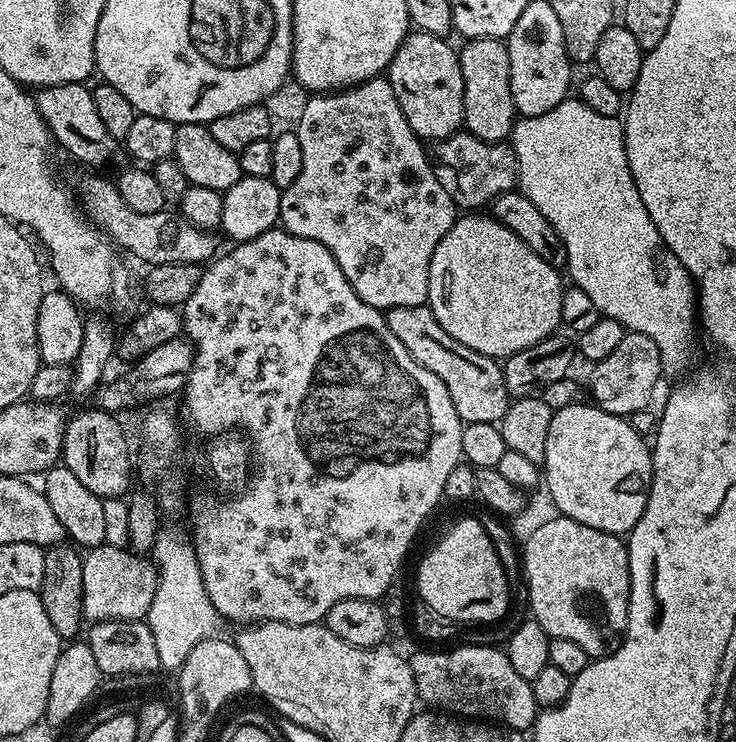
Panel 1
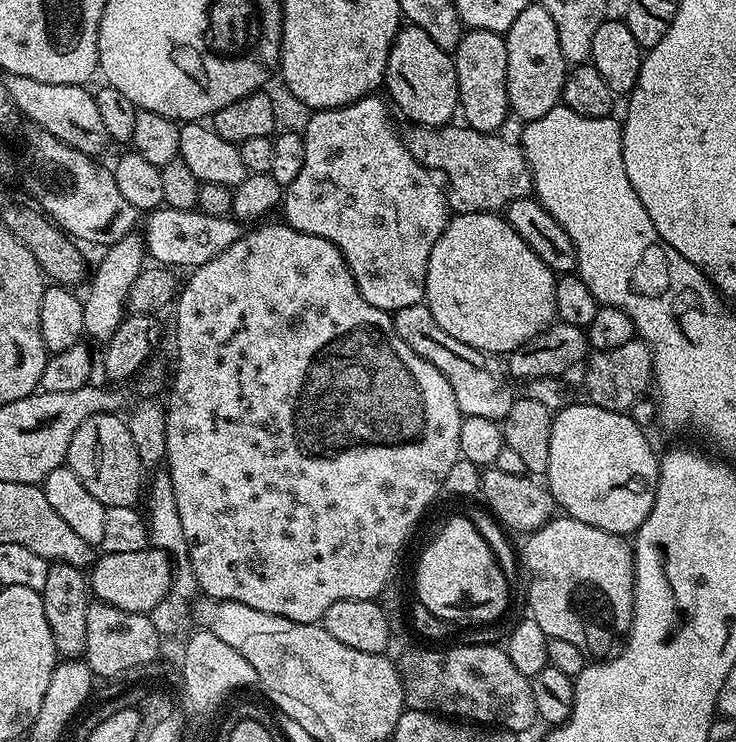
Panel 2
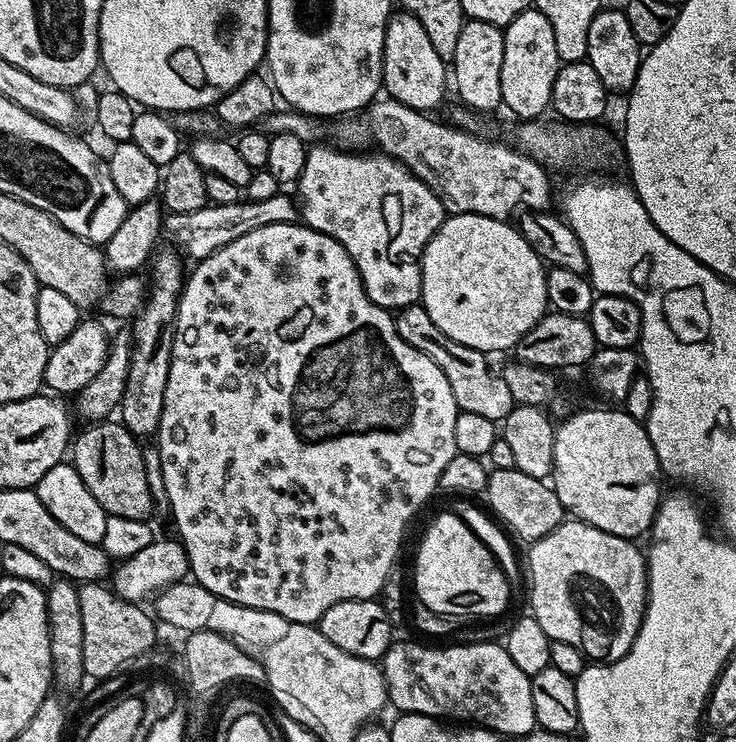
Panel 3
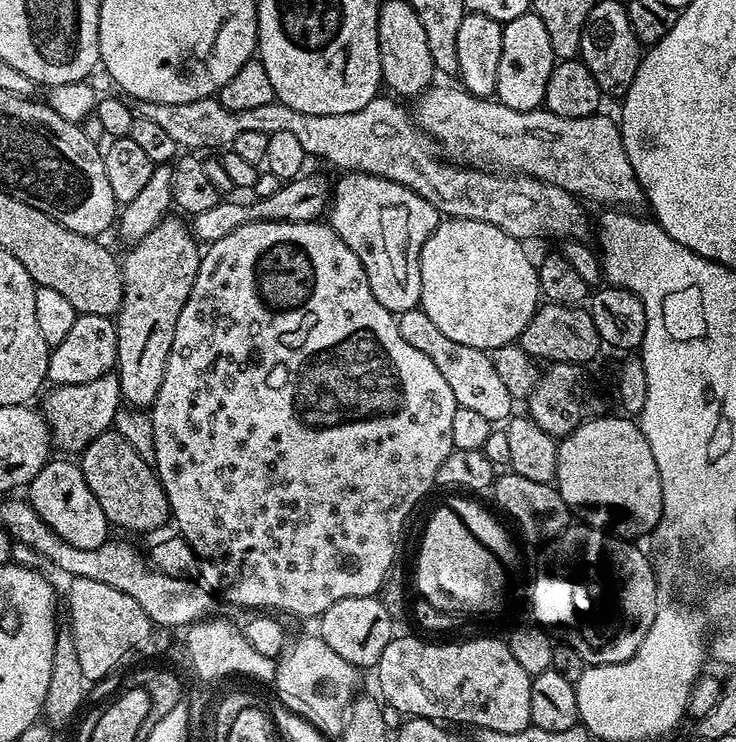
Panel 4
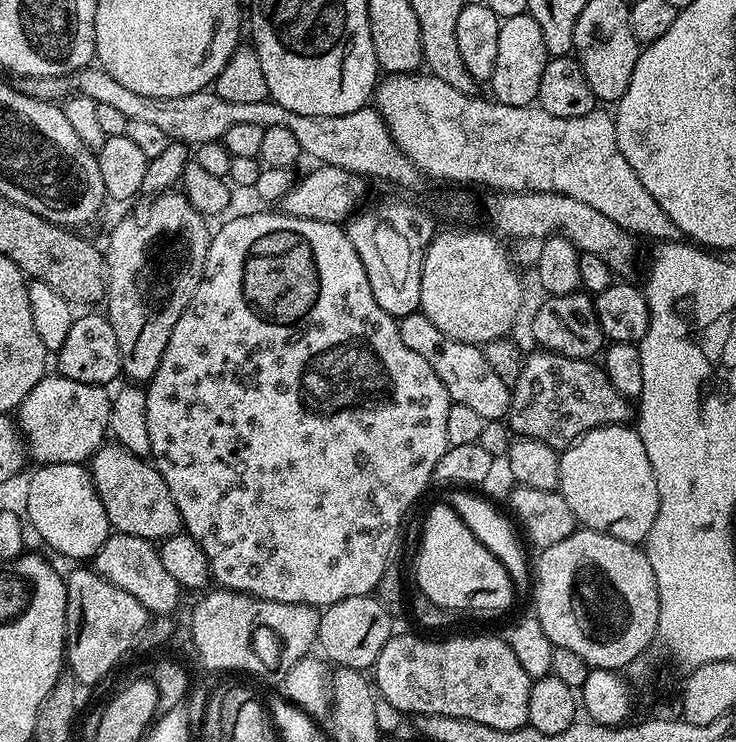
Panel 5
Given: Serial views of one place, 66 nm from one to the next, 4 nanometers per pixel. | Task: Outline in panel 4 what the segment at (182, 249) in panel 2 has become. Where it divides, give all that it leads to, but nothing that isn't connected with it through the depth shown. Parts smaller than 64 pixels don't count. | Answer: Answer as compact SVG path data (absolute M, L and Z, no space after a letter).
M301 174L294 180L281 183L274 194L253 199L253 204L239 204L236 200L225 199L214 205L203 214L191 217L190 227L197 241L205 245L213 244L218 238L226 238L230 230L238 230L238 226L246 226L250 222L269 220L270 222L302 222L310 224L319 221L325 215L330 204L330 180L324 176L308 176Z

